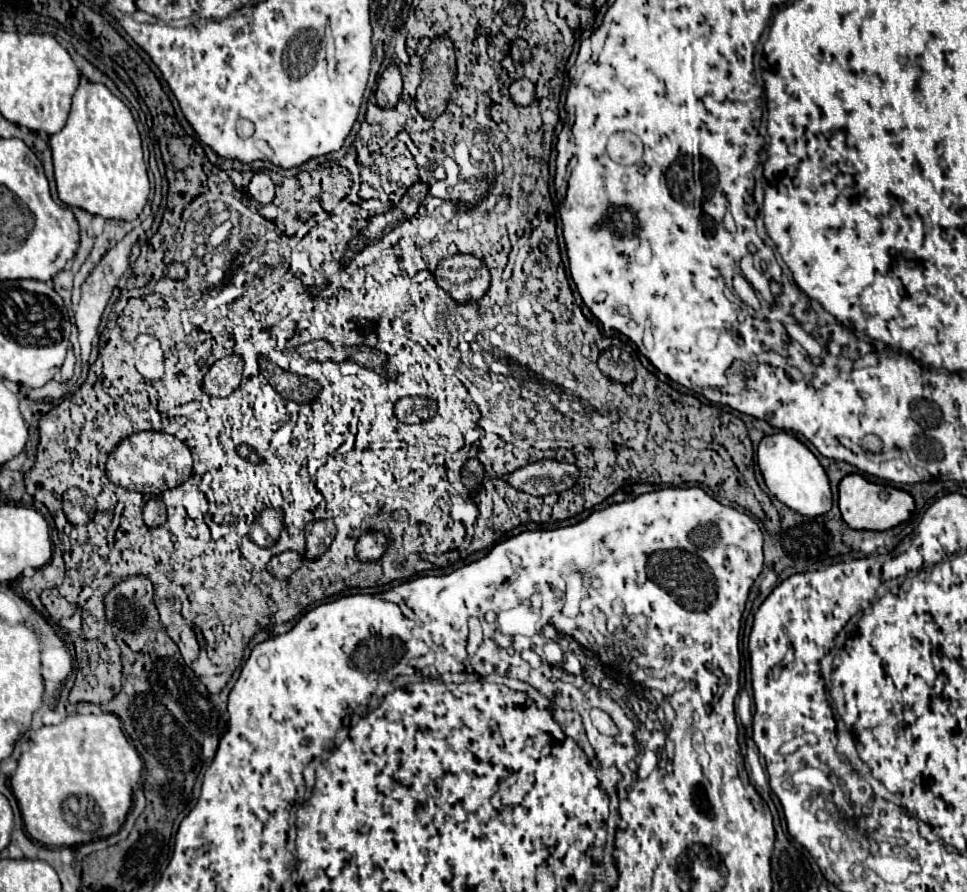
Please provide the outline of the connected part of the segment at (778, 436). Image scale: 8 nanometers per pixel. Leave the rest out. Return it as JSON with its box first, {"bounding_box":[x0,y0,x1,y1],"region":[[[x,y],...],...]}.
{"bounding_box":[758,431,832,517],"region":[[[780,431],[764,437],[758,445],[758,465],[762,469],[768,489],[792,511],[806,517],[824,515],[830,511],[832,489],[830,489],[828,475],[820,465],[820,461],[816,459],[816,455],[794,433]]]}

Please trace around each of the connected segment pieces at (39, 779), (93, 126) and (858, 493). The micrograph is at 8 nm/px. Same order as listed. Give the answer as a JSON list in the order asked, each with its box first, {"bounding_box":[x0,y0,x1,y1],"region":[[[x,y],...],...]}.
[{"bounding_box":[10,713,144,847],"region":[[[114,713],[72,715],[58,725],[42,725],[34,731],[10,785],[32,839],[46,847],[74,847],[118,833],[143,768],[144,761],[126,741]]]},{"bounding_box":[50,83,150,221],"region":[[[86,83],[78,87],[78,91],[72,97],[68,123],[60,133],[54,133],[50,137],[50,147],[52,147],[52,157],[54,157],[58,197],[64,205],[80,207],[104,219],[116,219],[116,221],[138,219],[150,191],[140,135],[128,107],[118,97],[114,97],[102,83]]]},{"bounding_box":[840,473,914,531],"region":[[[858,473],[846,475],[840,481],[840,511],[842,519],[852,527],[852,529],[868,529],[868,531],[886,531],[896,527],[898,523],[906,521],[912,511],[914,511],[914,499],[908,491],[896,489],[892,485],[880,485],[864,479]]]}]

